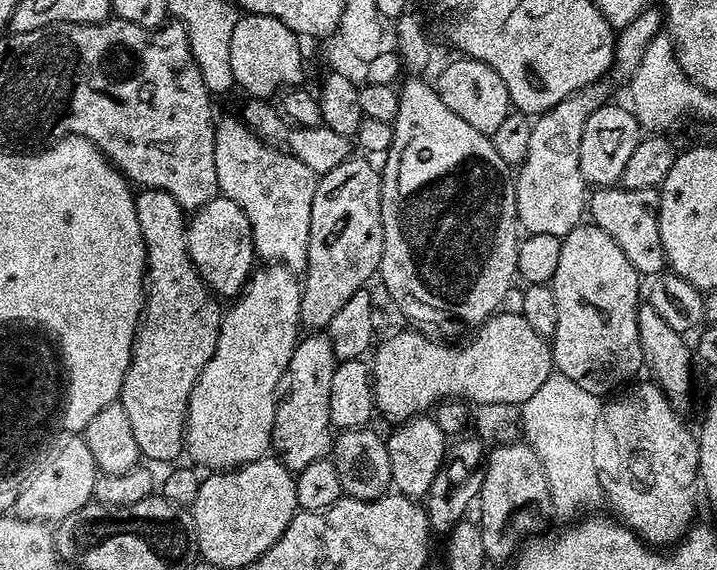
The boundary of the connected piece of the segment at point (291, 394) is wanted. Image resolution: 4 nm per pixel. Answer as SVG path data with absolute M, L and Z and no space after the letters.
M327 334L306 336L297 343L294 354L290 354L290 362L280 379L272 427L271 451L293 474L310 466L310 462L325 459L334 443L334 429L330 422L330 382L338 361Z

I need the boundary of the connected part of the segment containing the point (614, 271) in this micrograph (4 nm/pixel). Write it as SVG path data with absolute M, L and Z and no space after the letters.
M580 223L562 237L560 245L562 255L550 285L558 302L558 326L550 337L552 363L559 375L604 398L627 385L644 363L638 342L642 277L630 266L618 242L597 224Z

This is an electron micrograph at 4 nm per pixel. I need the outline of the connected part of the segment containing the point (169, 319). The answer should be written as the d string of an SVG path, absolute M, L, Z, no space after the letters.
M149 188L141 191L135 197L136 213L138 214L138 226L142 230L142 238L144 239L144 251L146 253L146 307L142 312L142 323L139 325L136 339L132 346L132 360L128 364L128 369L124 375L122 382L122 390L120 391L119 404L122 410L126 410L126 415L130 418L130 427L134 429L134 442L138 442L138 450L141 457L145 461L148 460L172 460L176 455L185 451L184 447L184 421L188 419L188 403L190 402L190 394L194 390L194 386L198 382L198 378L202 374L202 370L206 366L206 362L210 362L210 358L214 354L214 346L218 342L218 334L220 333L220 322L222 319L222 308L219 308L217 297L213 295L207 284L200 278L199 272L192 264L192 255L188 253L188 234L186 231L186 212L181 208L179 202L171 196L169 192L163 192L157 188Z

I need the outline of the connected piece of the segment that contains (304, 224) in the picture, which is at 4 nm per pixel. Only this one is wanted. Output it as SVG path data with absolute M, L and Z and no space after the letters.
M228 116L216 126L214 142L214 170L218 170L218 192L223 199L238 205L248 219L248 231L255 255L261 261L284 265L292 273L303 273L308 267L308 243L310 242L310 206L314 206L314 190L318 174L306 166L297 156L291 156L267 140L261 140L243 119Z

